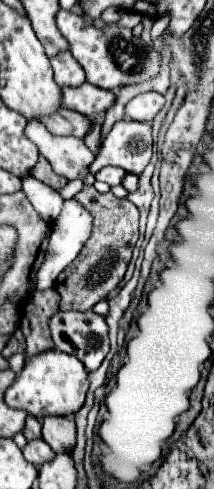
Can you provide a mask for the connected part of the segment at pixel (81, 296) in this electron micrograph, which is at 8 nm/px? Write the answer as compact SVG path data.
M85 186L75 200L83 204L83 208L89 208L93 216L93 232L79 256L59 274L55 290L61 296L59 310L87 312L99 300L105 300L107 294L123 280L131 252L139 238L139 210L127 198L117 198L111 192L99 194L93 186Z

